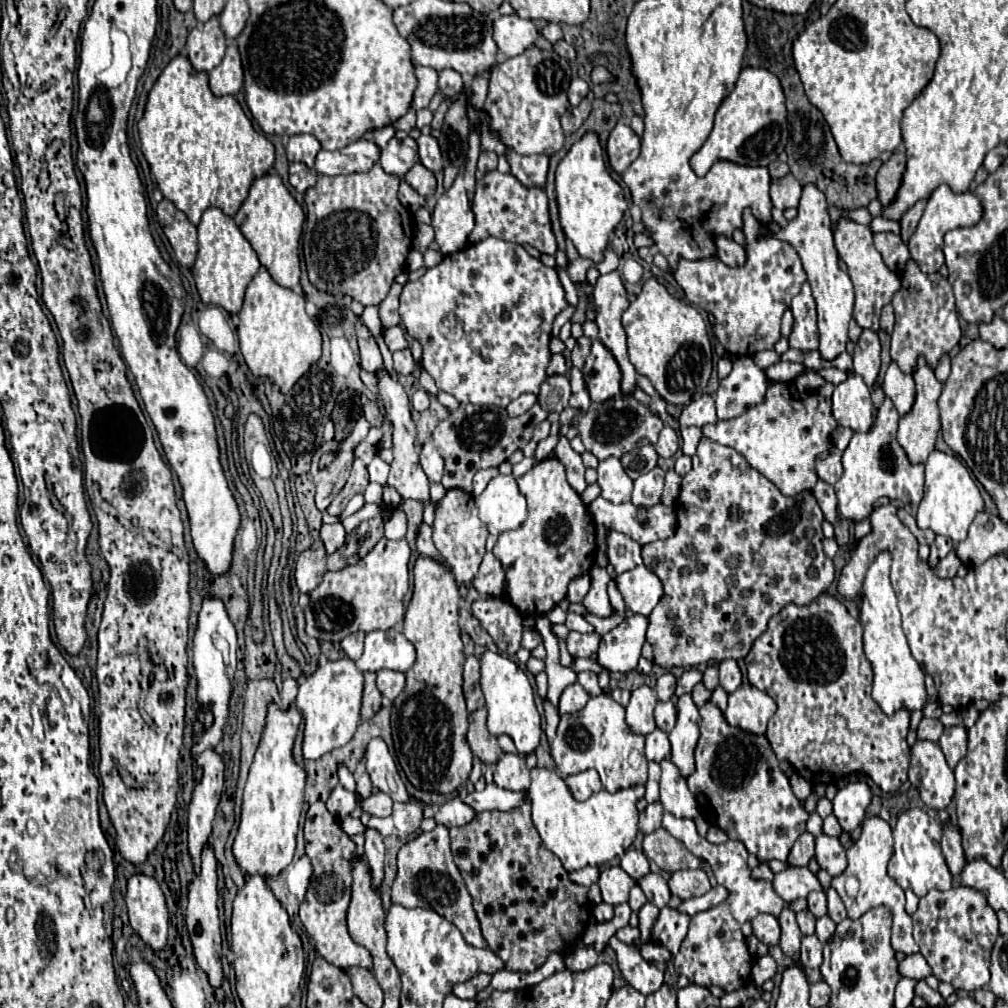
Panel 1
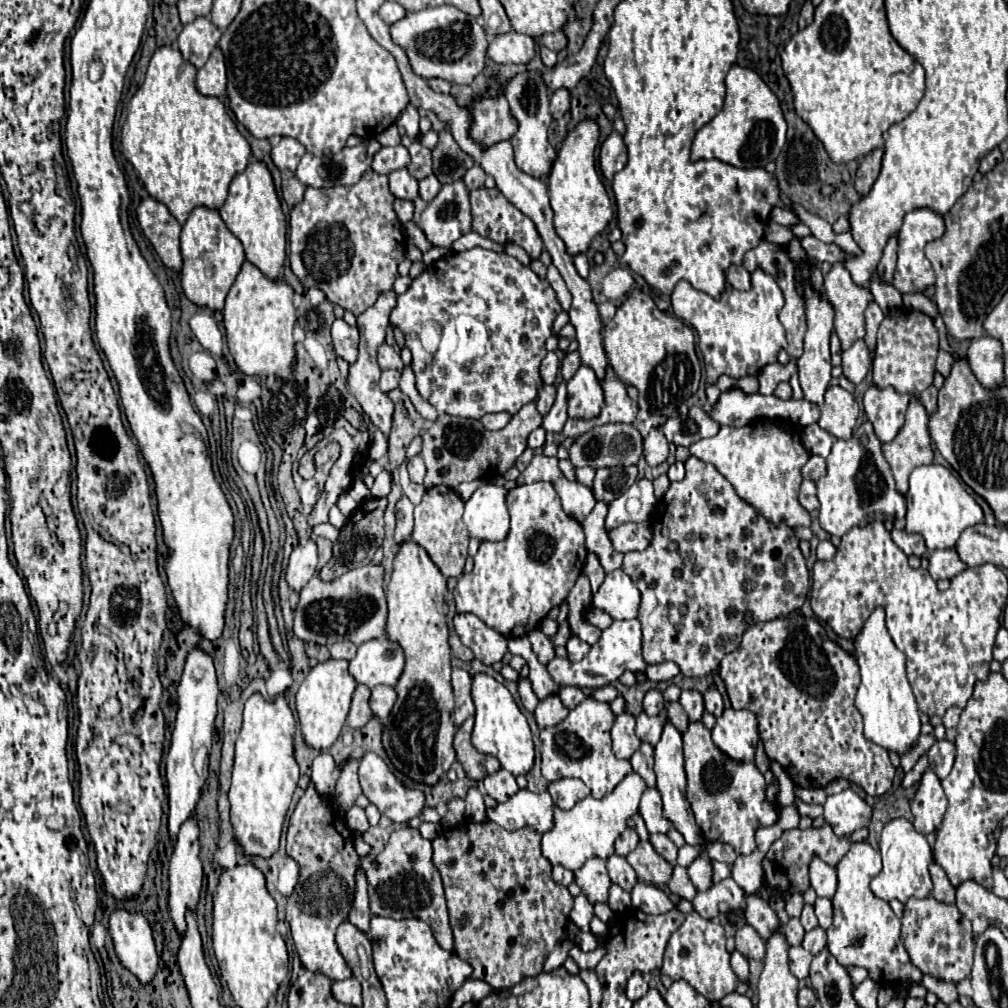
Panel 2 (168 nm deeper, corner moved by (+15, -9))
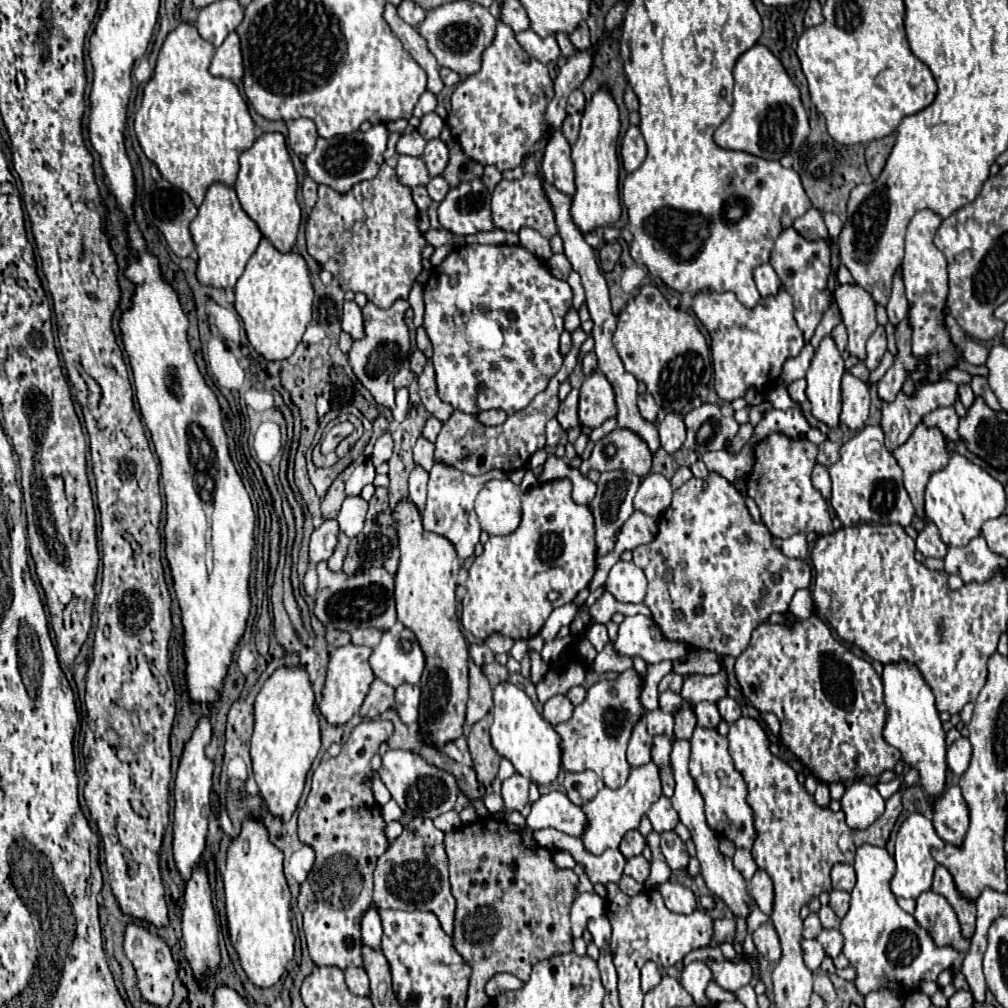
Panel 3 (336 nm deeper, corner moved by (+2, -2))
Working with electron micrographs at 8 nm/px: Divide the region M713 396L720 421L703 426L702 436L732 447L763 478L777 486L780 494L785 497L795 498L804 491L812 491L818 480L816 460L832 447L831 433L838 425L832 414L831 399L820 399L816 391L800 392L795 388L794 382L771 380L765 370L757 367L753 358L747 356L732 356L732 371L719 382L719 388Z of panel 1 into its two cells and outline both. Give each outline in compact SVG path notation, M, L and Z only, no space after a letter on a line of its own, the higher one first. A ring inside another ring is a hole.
M732 356L732 371L714 393L720 420L731 420L764 403L772 380L755 365L752 357Z
M772 380L764 403L755 405L734 419L720 420L718 423L703 426L702 436L723 446L732 447L732 450L741 454L763 478L777 486L780 494L795 498L804 491L812 491L817 484L816 460L832 447L831 433L837 425L832 414L831 399L820 399L816 391L800 392L795 388L794 382Z

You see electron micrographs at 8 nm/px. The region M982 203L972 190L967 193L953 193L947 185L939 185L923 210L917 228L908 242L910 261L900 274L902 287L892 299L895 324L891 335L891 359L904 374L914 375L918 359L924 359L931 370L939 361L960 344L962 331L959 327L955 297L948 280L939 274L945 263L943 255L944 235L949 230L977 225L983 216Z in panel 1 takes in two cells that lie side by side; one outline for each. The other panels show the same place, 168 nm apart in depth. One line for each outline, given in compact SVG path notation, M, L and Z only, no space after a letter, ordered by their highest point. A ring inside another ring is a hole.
M939 185L929 200L926 200L926 207L923 210L917 228L908 242L910 260L915 261L923 273L937 273L945 263L943 255L944 235L949 230L972 227L977 225L983 216L982 203L975 196L972 190L967 193L953 193L947 185Z
M910 260L900 274L902 287L892 299L895 324L891 335L891 359L904 374L914 375L918 359L924 359L931 370L939 361L960 344L962 331L959 327L955 297L948 280L937 273L923 273L915 261Z

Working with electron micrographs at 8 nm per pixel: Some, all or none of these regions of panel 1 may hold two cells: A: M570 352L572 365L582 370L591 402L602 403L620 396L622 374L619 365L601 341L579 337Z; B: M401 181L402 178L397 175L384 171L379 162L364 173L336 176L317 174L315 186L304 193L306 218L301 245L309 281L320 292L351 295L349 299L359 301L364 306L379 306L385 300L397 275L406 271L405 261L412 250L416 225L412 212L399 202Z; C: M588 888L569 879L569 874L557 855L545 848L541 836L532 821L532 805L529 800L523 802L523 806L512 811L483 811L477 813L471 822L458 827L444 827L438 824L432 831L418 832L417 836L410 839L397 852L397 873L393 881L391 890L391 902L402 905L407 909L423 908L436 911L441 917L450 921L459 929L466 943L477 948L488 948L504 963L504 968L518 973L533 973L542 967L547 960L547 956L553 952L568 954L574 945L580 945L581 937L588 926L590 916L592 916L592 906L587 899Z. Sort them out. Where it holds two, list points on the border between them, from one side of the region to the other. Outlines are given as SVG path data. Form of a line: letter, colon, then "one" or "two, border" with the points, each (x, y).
A: two, border (592, 341), (584, 364), (581, 367), (582, 369)
B: one
C: two, border (448, 828), (449, 848), (453, 861), (464, 880), (480, 933), (487, 947)

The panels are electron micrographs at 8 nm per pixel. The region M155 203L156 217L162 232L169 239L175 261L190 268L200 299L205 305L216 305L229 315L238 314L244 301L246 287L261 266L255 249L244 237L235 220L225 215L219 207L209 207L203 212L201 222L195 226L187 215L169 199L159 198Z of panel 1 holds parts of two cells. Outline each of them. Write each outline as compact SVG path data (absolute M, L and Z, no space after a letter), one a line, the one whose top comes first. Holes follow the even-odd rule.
M164 198L158 200L159 205L154 205L156 217L171 243L175 261L180 266L192 268L198 253L198 229L172 201Z
M209 207L203 212L198 229L198 253L195 264L190 268L195 278L195 285L200 299L205 305L216 305L226 310L229 315L238 314L244 301L246 287L255 277L261 266L255 249L248 239L244 237L235 220L230 215L225 215L219 207Z

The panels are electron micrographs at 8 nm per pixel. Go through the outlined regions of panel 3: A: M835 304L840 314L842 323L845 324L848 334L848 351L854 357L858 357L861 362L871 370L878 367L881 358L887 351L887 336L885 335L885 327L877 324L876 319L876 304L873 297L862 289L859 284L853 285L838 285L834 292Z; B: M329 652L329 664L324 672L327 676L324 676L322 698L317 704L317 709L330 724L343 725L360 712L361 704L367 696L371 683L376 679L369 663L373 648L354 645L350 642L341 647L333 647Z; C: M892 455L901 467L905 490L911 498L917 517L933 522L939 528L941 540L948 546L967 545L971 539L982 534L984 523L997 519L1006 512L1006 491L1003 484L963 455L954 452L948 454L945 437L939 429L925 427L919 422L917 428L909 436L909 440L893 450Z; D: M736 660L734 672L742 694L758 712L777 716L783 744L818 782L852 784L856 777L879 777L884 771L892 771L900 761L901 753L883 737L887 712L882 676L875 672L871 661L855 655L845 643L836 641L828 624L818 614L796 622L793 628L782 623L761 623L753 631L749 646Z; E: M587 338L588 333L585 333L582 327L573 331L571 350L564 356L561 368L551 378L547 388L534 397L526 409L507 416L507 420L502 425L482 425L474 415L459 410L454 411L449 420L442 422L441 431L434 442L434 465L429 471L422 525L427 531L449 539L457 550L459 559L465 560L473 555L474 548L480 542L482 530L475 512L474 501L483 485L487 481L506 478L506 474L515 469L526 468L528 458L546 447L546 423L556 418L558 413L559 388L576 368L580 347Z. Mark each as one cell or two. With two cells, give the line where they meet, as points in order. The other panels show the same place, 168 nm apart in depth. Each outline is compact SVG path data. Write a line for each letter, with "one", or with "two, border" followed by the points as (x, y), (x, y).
A: two, border (878, 325), (866, 340), (864, 361)
B: one
C: two, border (950, 454), (946, 464), (937, 470), (926, 482), (923, 496), (923, 510), (926, 519)
D: one
E: two, border (434, 460), (440, 460), (473, 475), (482, 474), (491, 469), (502, 470), (506, 473)

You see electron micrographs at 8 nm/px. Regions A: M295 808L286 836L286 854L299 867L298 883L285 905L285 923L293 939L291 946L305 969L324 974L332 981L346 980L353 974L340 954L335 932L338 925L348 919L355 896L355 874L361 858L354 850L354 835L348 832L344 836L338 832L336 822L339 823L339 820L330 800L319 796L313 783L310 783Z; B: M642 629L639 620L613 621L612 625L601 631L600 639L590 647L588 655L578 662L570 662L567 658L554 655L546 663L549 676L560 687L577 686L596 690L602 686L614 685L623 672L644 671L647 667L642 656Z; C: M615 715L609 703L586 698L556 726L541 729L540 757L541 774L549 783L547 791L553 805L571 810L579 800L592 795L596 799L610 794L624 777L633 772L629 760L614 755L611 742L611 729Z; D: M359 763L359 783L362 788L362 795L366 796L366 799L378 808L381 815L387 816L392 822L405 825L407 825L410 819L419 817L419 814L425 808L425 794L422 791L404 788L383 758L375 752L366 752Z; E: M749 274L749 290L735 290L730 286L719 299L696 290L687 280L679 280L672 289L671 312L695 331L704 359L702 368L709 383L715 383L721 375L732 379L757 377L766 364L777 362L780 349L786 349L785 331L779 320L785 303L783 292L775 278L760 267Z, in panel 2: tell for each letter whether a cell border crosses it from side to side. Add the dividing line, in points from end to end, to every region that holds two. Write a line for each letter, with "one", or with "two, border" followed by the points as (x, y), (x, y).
A: one
B: one
C: two, border (549, 783), (556, 779), (575, 777), (590, 790), (591, 794)
D: one
E: one

